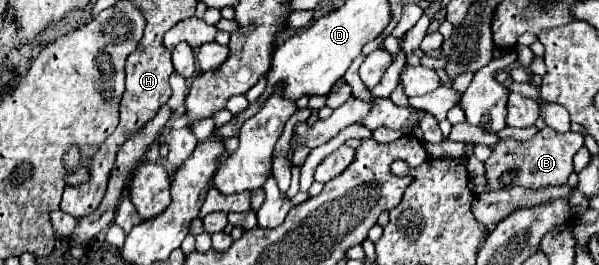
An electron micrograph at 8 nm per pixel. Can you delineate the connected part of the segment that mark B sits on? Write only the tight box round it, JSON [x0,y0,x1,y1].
[485,127,583,189]

